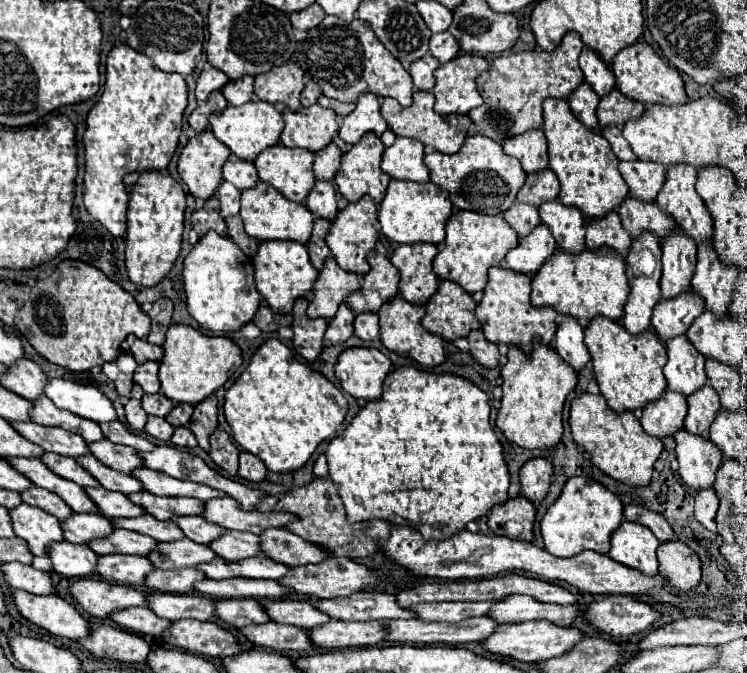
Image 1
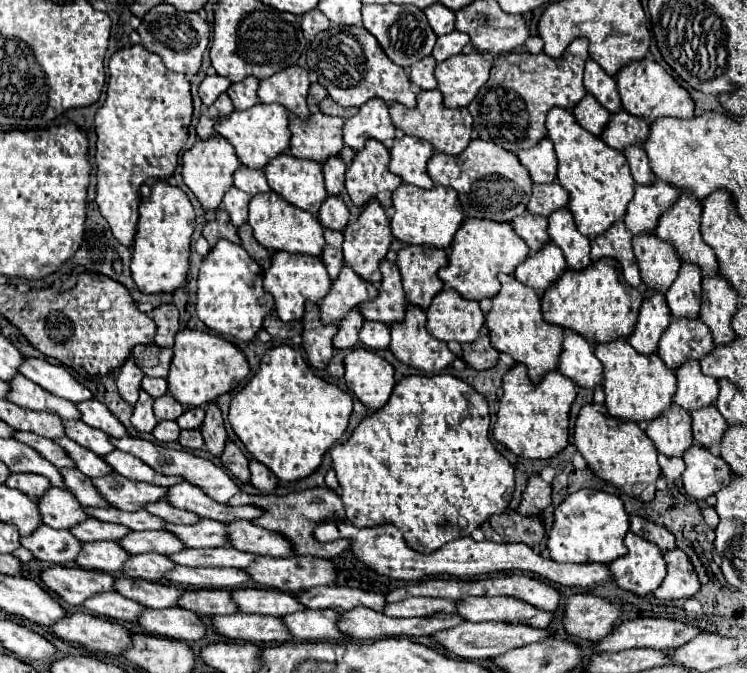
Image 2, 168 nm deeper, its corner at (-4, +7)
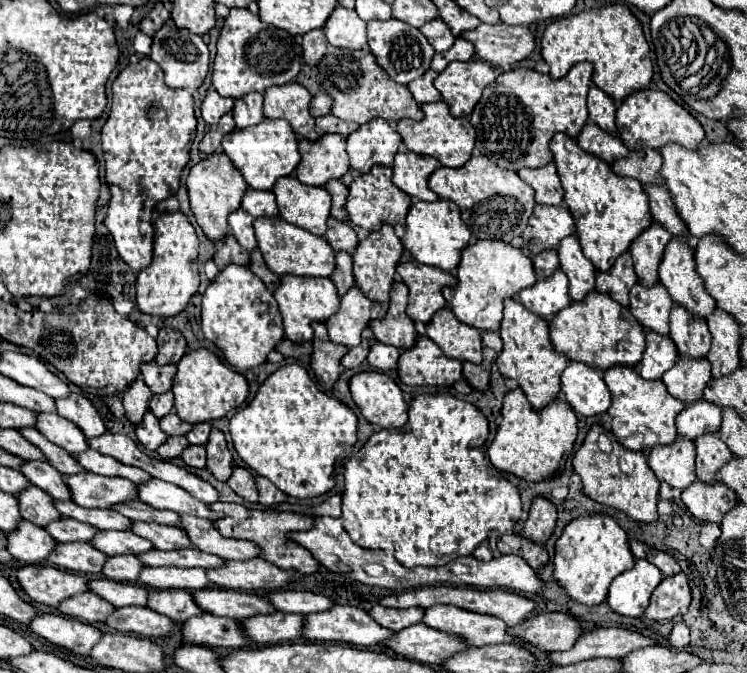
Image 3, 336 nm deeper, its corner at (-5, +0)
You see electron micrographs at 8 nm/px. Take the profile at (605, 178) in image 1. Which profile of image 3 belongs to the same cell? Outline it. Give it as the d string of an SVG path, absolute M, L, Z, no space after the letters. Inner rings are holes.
M556 132L550 142L550 150L564 188L564 204L572 212L582 252L598 270L606 270L622 252L630 248L632 240L646 226L650 226L652 216L646 192L638 180L614 174L612 168L598 156L584 152L578 140L572 140L568 134Z

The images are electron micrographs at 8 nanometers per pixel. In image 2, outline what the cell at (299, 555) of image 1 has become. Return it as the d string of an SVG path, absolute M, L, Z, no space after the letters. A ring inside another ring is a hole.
M231 521L229 525L229 545L247 551L253 555L271 555L271 557L289 557L289 541L279 533L269 533L253 525L251 521Z

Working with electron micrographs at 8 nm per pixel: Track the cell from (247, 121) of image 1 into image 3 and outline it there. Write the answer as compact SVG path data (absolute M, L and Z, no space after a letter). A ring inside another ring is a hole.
M264 118L262 124L254 124L248 128L236 128L234 132L226 134L226 138L222 138L222 148L226 156L238 166L248 186L256 190L270 190L280 176L292 174L292 170L300 162L296 134L290 128L290 124L282 118L278 120Z

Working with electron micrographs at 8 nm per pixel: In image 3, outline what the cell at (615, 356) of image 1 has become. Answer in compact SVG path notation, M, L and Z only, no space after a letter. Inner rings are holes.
M612 366L604 372L604 382L612 394L612 406L608 414L612 416L612 432L616 440L630 450L646 450L654 444L670 444L676 438L676 416L684 408L684 402L666 392L662 380L644 380L632 366Z

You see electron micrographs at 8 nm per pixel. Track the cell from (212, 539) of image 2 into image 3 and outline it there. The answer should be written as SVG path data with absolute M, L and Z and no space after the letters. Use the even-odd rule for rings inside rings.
M134 522L134 534L150 540L158 550L182 550L190 548L190 536L178 526L162 526L154 522Z

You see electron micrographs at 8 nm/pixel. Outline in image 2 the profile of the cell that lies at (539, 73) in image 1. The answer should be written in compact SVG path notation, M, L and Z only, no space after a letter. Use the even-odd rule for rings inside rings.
M575 39L559 59L543 53L509 53L497 57L489 81L467 107L473 115L473 129L479 139L493 141L511 153L529 149L545 139L545 117L549 109L563 107L573 111L573 107L587 95L583 87L583 67L587 59L587 39Z

